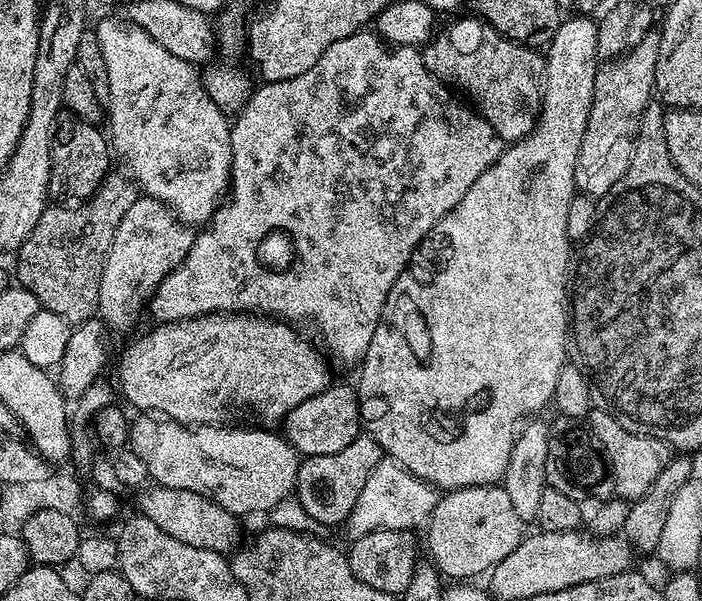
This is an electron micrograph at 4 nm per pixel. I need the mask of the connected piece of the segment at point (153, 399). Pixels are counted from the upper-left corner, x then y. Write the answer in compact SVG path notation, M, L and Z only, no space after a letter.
M211 312L208 316L195 316L189 320L174 320L160 322L155 325L153 332L145 334L141 340L136 340L120 356L120 365L116 368L116 380L120 383L120 392L144 414L167 414L177 424L195 426L197 424L214 424L217 426L248 425L258 428L275 429L298 402L304 402L314 394L326 390L334 380L328 373L328 364L320 357L320 352L312 348L308 340L299 336L297 329L291 323L279 318L273 318L267 314L237 314L234 312Z

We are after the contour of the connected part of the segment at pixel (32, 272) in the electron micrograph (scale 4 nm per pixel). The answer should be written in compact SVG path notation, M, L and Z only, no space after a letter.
M108 175L100 189L83 202L45 207L26 242L14 253L19 287L30 290L41 308L58 314L58 318L73 326L85 324L97 315L102 270L118 222L138 199L135 183L124 176Z

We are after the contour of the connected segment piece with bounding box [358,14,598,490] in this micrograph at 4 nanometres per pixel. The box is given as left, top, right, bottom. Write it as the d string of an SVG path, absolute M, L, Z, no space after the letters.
M572 14L569 20L568 17L561 19L554 38L546 45L542 85L544 102L540 105L540 119L536 122L535 130L525 140L509 143L504 153L479 176L478 182L474 182L474 186L466 190L466 198L462 198L462 202L458 202L454 210L446 213L424 235L424 241L412 251L408 267L394 282L386 298L374 330L374 338L370 338L370 346L358 368L358 395L363 431L374 437L381 453L402 462L406 470L440 490L483 484L499 485L503 481L518 429L522 422L540 414L544 407L549 407L554 386L558 382L558 370L562 370L570 356L570 241L566 234L566 210L578 195L574 170L578 162L578 150L582 150L582 134L586 134L586 122L590 118L590 106L594 98L598 67L598 30L597 21L592 19L588 14Z

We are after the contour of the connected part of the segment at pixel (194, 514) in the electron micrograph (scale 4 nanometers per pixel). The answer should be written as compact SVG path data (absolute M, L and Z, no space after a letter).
M148 486L140 494L139 515L150 518L156 526L162 526L170 538L178 538L178 542L186 542L186 546L198 546L202 550L228 554L241 543L241 521L210 498L194 494L194 490Z

